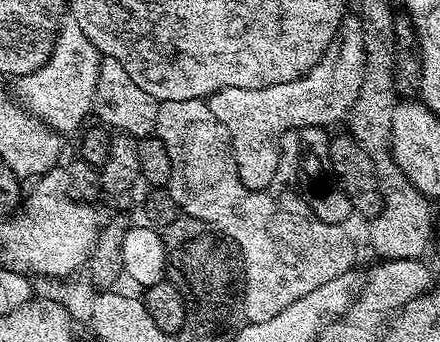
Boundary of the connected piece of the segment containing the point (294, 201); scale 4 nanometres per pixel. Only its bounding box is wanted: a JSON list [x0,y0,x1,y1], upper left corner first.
[154,98,355,322]

